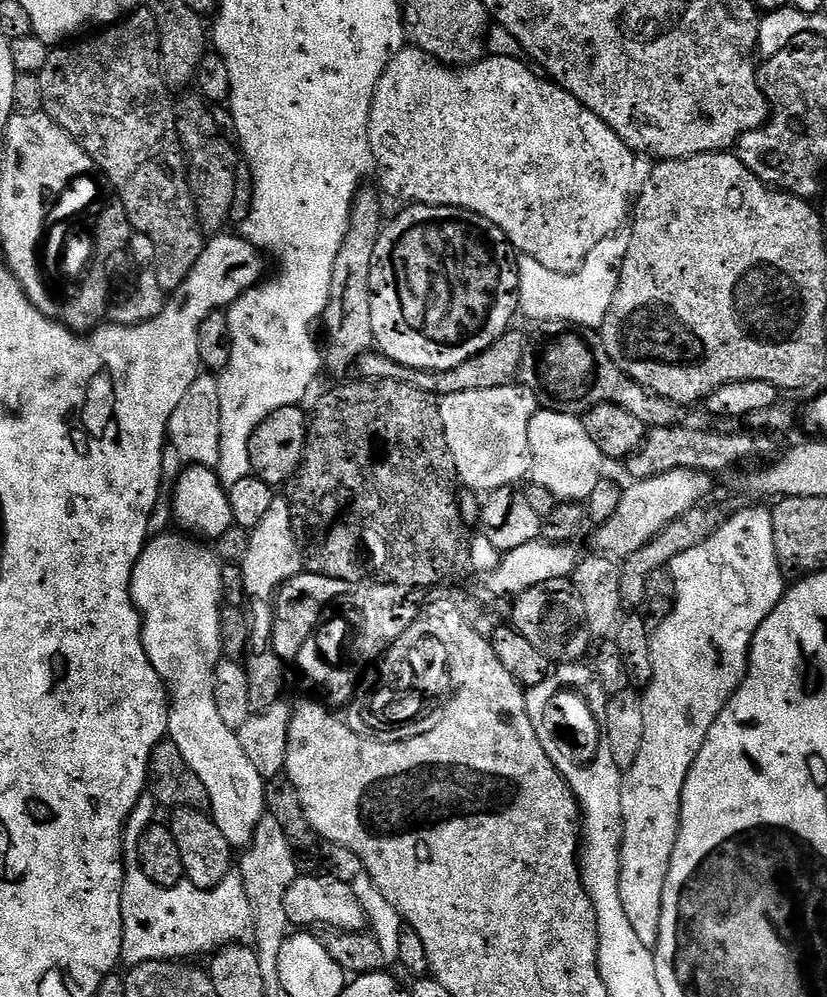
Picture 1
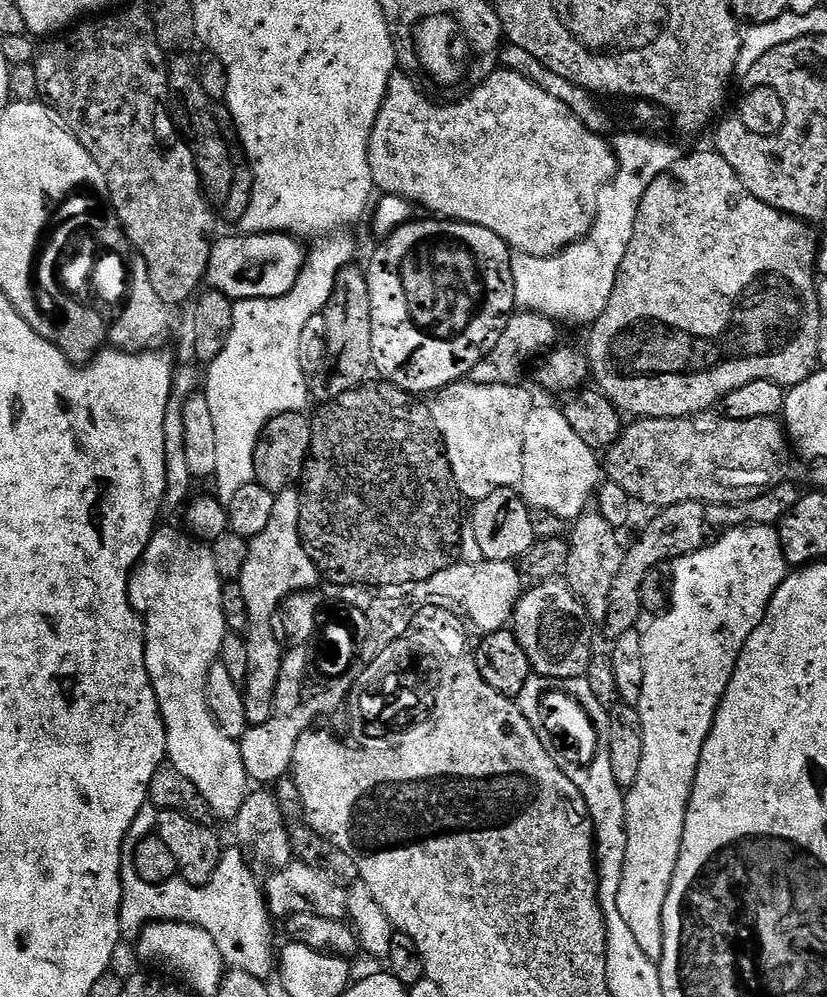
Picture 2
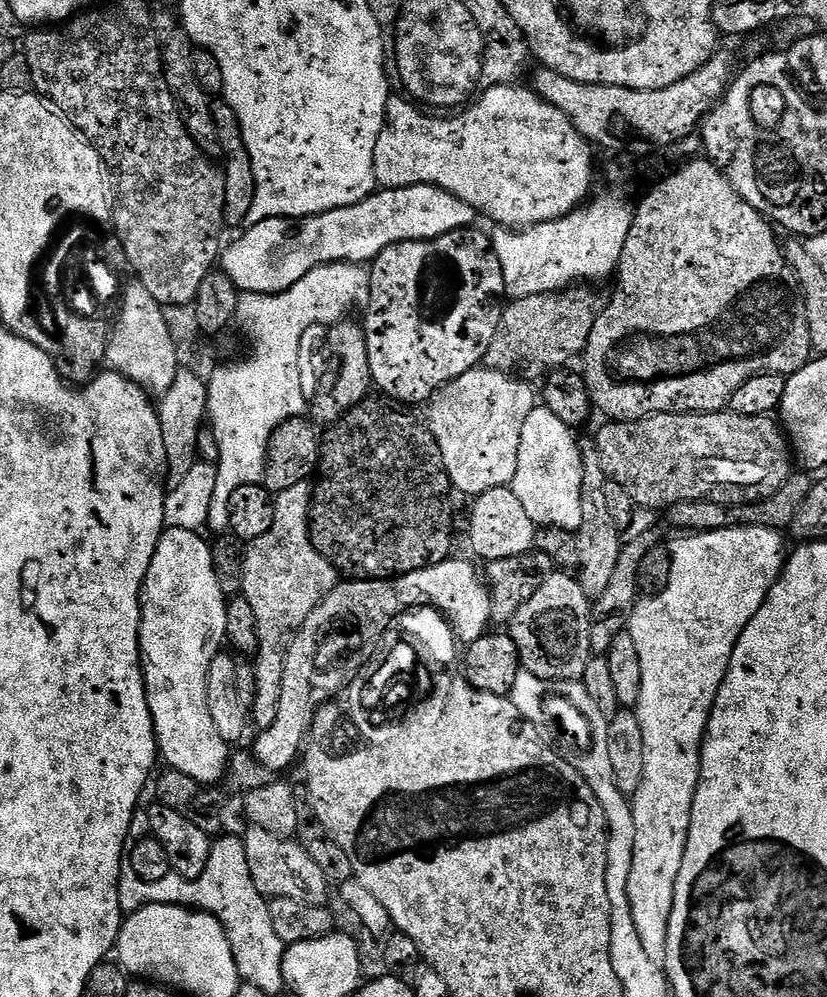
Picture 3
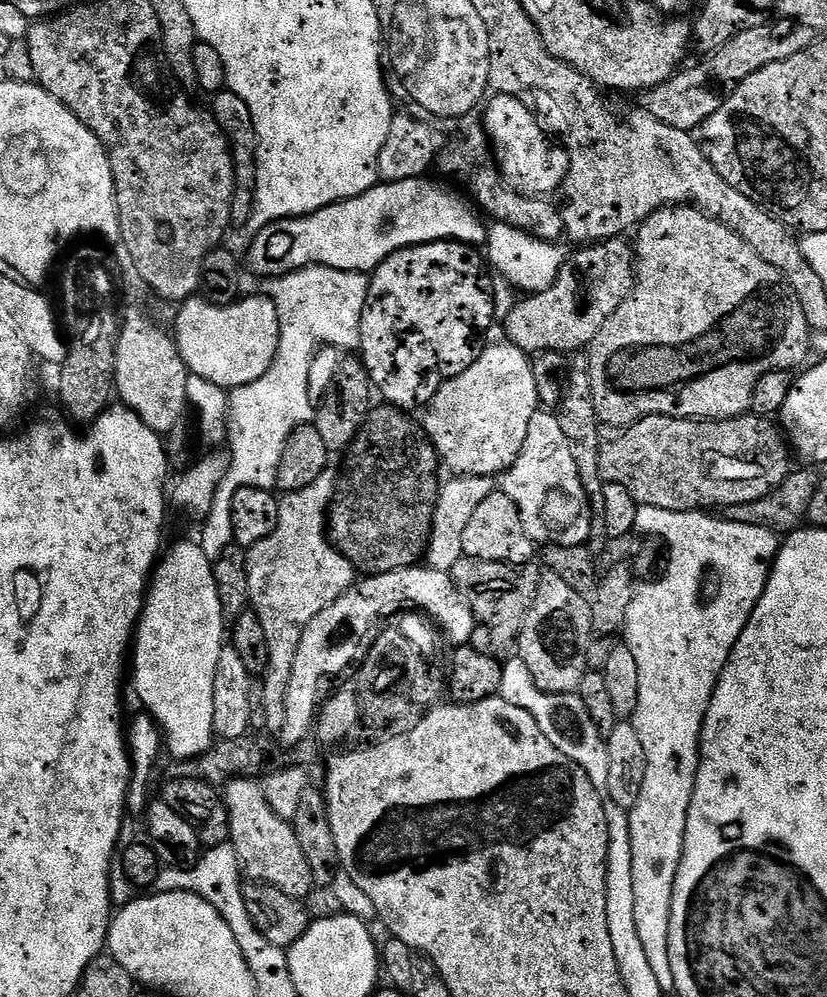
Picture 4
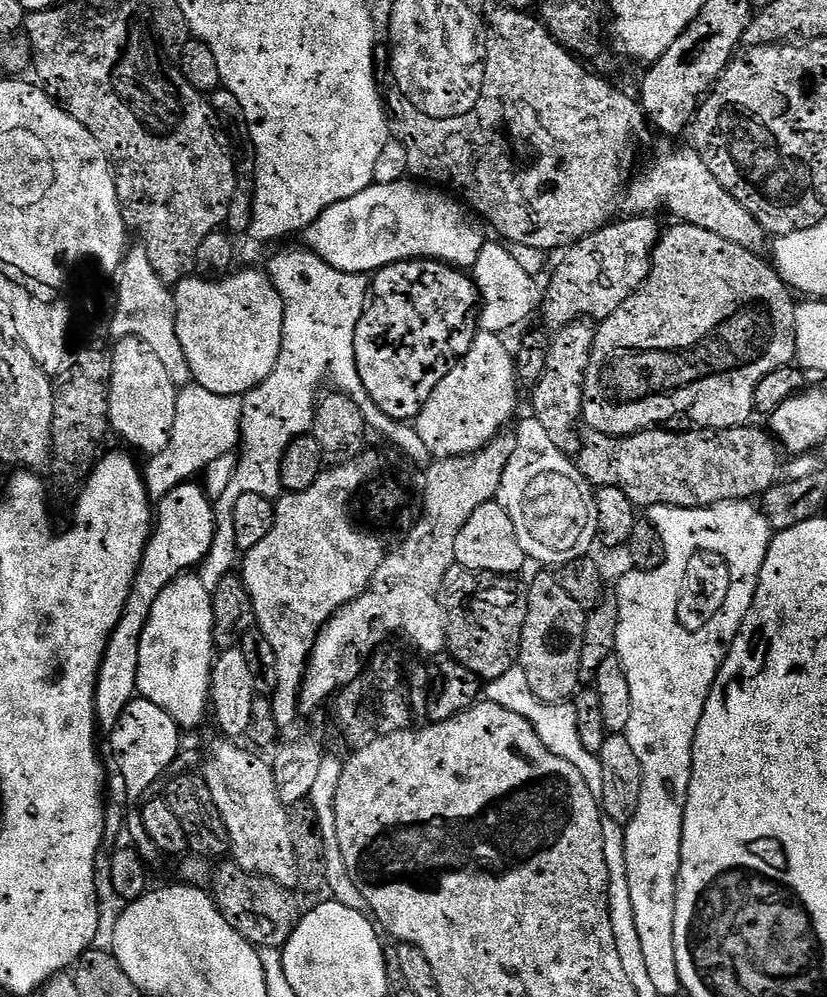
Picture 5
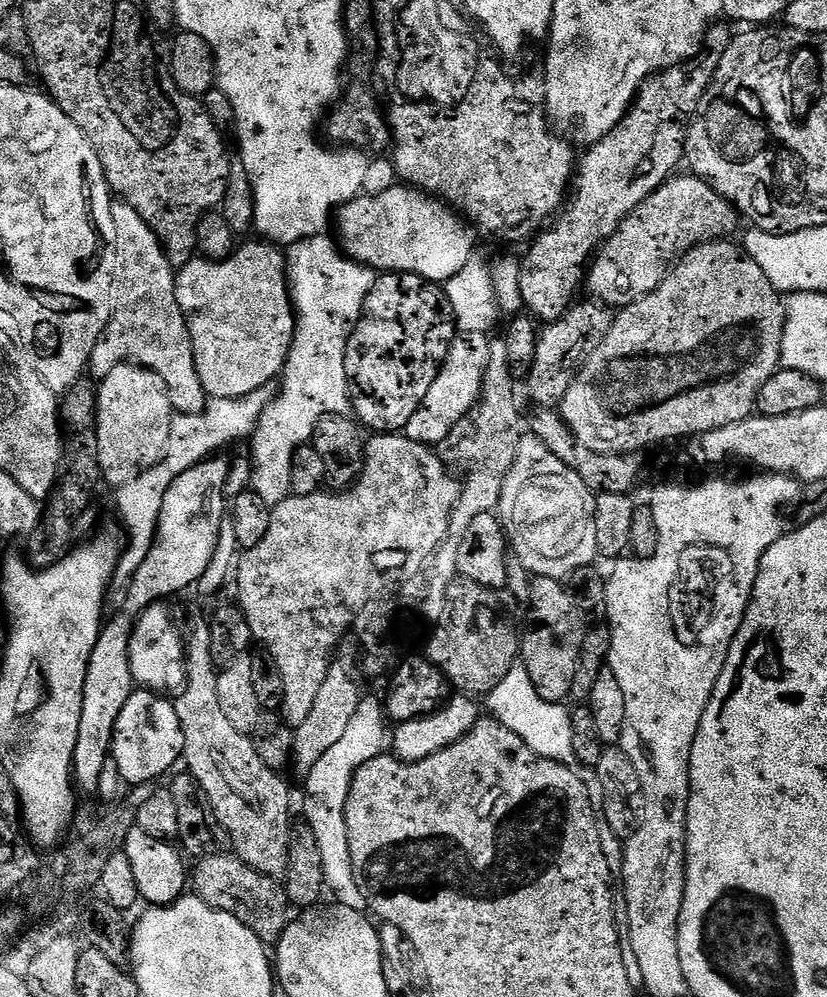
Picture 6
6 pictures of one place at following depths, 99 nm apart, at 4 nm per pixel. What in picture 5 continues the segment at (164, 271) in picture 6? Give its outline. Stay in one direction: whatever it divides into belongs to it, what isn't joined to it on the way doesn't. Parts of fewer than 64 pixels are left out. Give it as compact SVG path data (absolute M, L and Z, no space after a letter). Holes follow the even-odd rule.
M142 246L127 249L124 262L120 265L118 279L114 285L120 296L116 300L115 311L110 316L118 325L118 329L112 336L117 341L125 340L128 336L141 340L151 352L158 354L158 362L166 366L166 374L170 374L170 378L177 386L189 383L192 380L192 371L186 362L186 354L182 354L182 342L178 342L176 297L170 285L162 278L158 278Z

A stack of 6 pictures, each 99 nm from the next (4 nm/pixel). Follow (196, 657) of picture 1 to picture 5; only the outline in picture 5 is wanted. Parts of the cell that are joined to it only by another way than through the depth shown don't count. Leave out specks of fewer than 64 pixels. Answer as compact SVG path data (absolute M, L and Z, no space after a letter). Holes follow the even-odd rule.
M199 575L179 576L166 590L158 594L158 602L148 615L146 630L142 630L142 646L138 650L138 686L137 693L143 699L160 706L181 730L196 728L210 712L208 691L212 681L214 663L214 614L212 613L212 593L202 586Z

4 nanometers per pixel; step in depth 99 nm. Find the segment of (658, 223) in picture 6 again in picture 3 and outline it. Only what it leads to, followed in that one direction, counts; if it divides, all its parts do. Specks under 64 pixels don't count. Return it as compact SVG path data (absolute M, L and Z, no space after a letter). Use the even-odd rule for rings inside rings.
M573 286L562 292L547 292L530 298L512 300L505 307L494 342L484 355L483 367L506 372L528 382L536 382L548 373L567 365L588 345L590 330L600 317L602 300L588 286Z

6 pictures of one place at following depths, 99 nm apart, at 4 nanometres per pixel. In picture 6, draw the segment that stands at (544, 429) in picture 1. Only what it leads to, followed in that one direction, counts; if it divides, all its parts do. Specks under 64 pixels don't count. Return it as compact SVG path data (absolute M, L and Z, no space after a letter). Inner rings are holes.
M526 434L518 446L514 466L510 466L506 482L502 482L498 515L515 559L520 560L533 577L545 576L563 581L580 568L591 565L594 558L597 559L598 530L594 526L596 496L586 486L586 482L582 482L582 478L578 478L578 474L566 466L566 462L554 458L554 454L534 435Z

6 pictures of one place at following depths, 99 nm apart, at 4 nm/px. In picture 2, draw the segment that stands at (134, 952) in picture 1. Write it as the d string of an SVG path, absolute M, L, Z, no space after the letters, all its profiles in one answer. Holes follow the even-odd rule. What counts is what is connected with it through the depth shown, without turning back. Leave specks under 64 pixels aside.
M151 802L144 804L142 810L138 810L138 818L134 818L134 826L130 826L124 839L122 846L122 902L120 903L121 937L125 941L135 942L139 940L140 933L149 924L161 924L162 922L193 924L206 930L206 934L210 934L210 938L214 938L214 942L218 942L218 950L229 969L237 968L246 974L254 974L254 978L267 981L271 972L273 975L274 965L278 960L278 944L276 948L275 942L272 941L274 917L268 910L267 902L264 901L264 889L261 881L259 879L256 881L255 874L257 875L257 873L248 857L240 851L239 847L225 847L220 858L220 868L209 884L197 886L187 884L185 880L179 878L167 880L164 884L142 882L142 878L138 878L138 870L134 870L134 850L138 850L138 842L142 842L142 838L153 835L157 815L158 809L155 804Z

